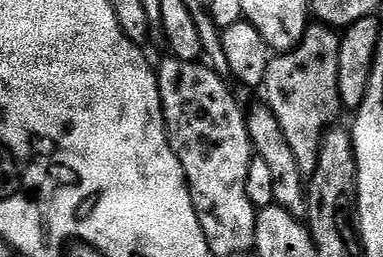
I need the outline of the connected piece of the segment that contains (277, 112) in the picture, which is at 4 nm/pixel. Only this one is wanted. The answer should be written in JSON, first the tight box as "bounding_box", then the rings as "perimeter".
{"bounding_box":[261,24,343,176],"perimeter":[[[325,24],[307,26],[300,44],[271,57],[268,72],[264,72],[261,93],[266,93],[264,105],[280,120],[284,136],[296,156],[296,164],[303,176],[314,173],[320,156],[320,144],[326,131],[335,125],[338,110],[343,109],[338,91],[340,68],[340,38]]]}

